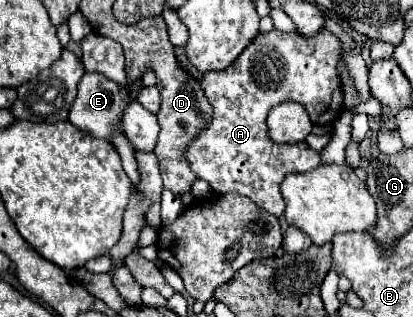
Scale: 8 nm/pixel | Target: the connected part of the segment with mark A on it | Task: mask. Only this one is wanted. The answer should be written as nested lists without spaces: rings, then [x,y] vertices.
[[[327,29],[319,31],[321,35],[305,37],[299,33],[285,33],[285,31],[267,31],[257,35],[245,51],[225,69],[225,71],[209,71],[203,73],[201,89],[205,91],[205,97],[209,99],[213,107],[213,117],[207,123],[207,127],[187,145],[185,159],[191,167],[191,171],[197,175],[197,179],[203,179],[211,185],[211,189],[229,193],[237,191],[251,201],[255,201],[261,209],[269,211],[275,217],[281,217],[285,211],[283,197],[279,193],[279,185],[289,173],[305,173],[313,167],[321,165],[321,155],[313,151],[307,143],[273,143],[267,135],[267,113],[271,107],[283,101],[295,101],[301,103],[307,113],[311,115],[313,123],[333,123],[343,113],[343,85],[337,73],[337,63],[341,57],[341,41]]]

